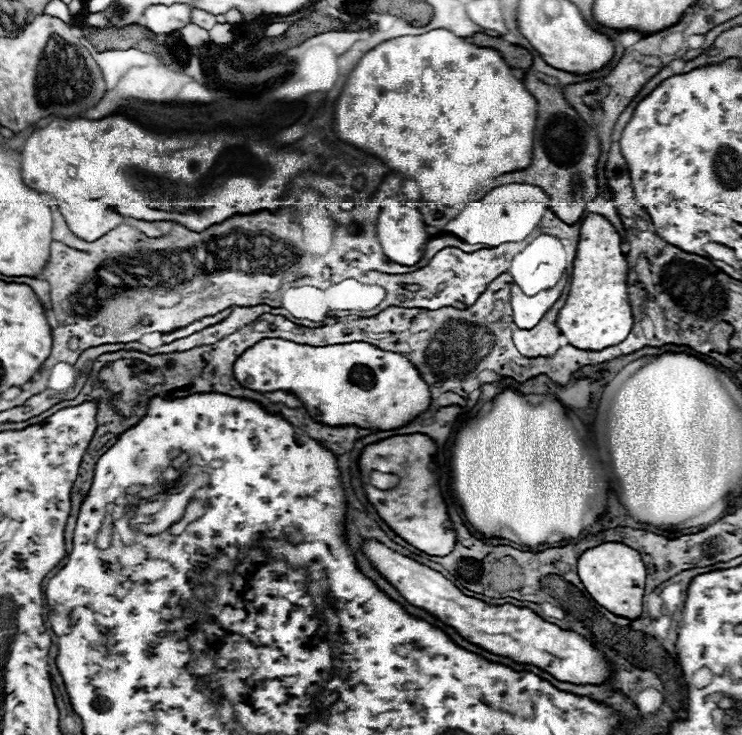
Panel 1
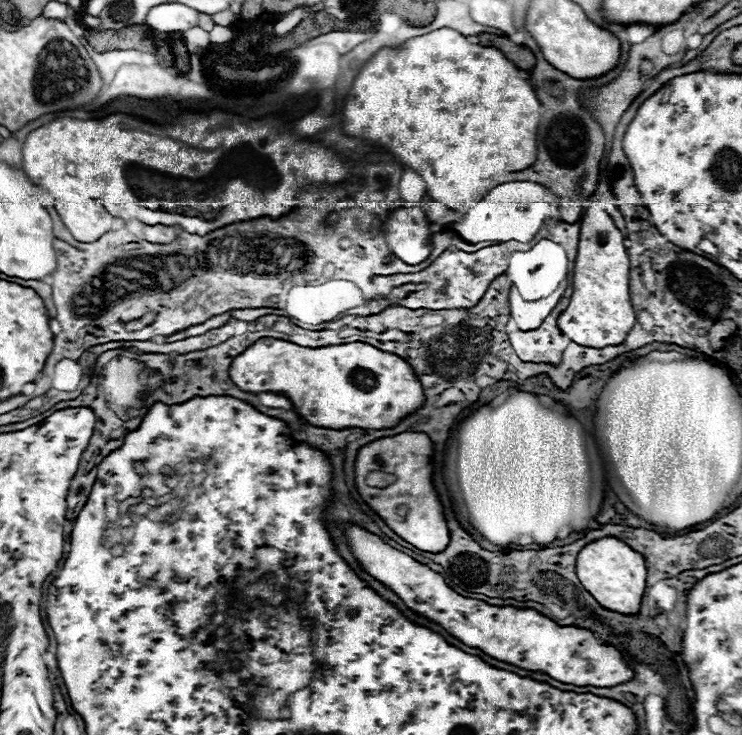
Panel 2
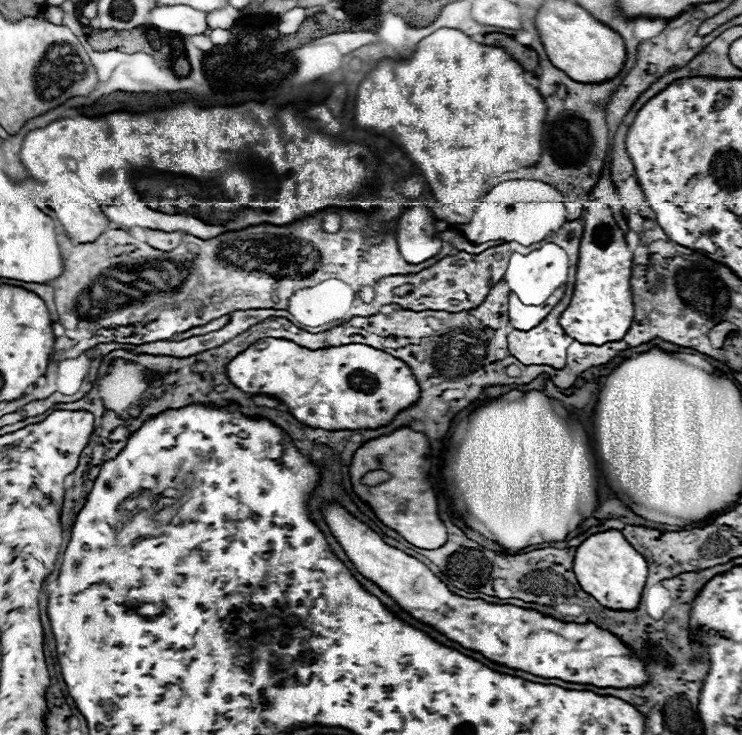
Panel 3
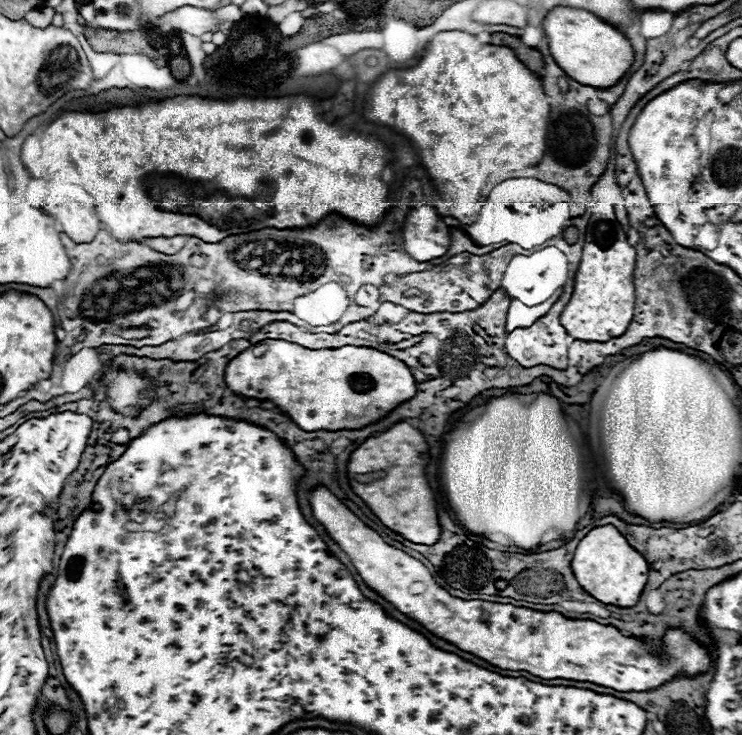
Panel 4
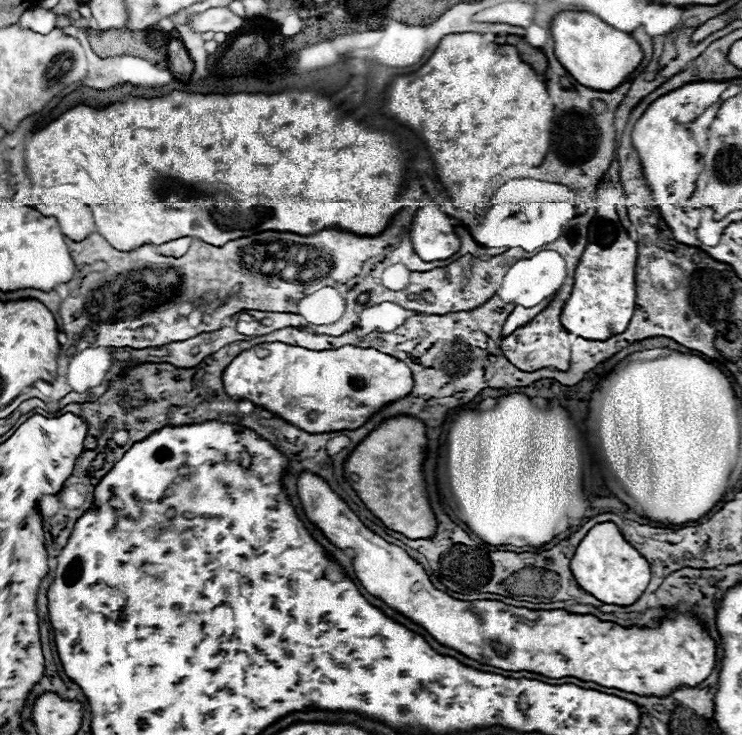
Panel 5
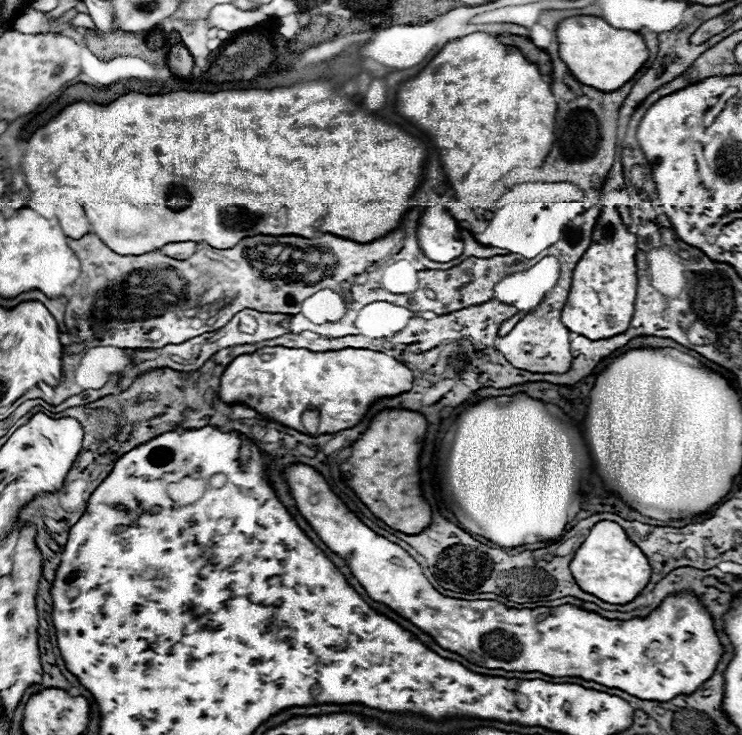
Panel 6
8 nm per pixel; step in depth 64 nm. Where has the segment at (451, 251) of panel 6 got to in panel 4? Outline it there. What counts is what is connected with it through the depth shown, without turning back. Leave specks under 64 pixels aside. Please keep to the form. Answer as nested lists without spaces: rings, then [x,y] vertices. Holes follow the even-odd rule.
[[[420,206],[410,212],[402,236],[408,254],[418,262],[428,262],[444,256],[452,244],[448,226],[430,206]]]

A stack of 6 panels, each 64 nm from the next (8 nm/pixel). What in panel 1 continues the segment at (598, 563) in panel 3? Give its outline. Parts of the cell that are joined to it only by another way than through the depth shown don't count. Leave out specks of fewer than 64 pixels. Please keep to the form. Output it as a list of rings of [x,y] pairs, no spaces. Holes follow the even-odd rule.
[[[604,542],[600,546],[588,548],[578,558],[578,576],[588,590],[588,594],[604,608],[608,608],[616,616],[628,616],[634,620],[642,614],[642,598],[644,598],[644,582],[646,568],[642,556],[620,542]]]

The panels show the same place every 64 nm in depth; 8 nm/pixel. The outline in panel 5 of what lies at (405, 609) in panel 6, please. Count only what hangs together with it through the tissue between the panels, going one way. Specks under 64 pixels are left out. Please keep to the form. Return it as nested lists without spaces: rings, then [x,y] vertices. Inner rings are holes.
[[[302,472],[298,474],[296,482],[298,498],[302,502],[304,514],[308,520],[340,550],[352,550],[352,566],[356,578],[366,588],[368,594],[380,598],[396,612],[404,614],[412,622],[420,624],[426,632],[430,632],[442,646],[454,648],[460,654],[502,670],[510,672],[536,672],[548,678],[564,678],[574,676],[584,682],[596,682],[606,688],[618,688],[638,696],[668,696],[676,688],[694,688],[702,680],[706,680],[714,668],[716,660],[716,642],[708,634],[708,628],[698,622],[698,618],[690,612],[670,612],[666,618],[658,622],[654,628],[640,628],[640,626],[620,626],[614,622],[602,622],[592,614],[574,614],[566,610],[528,610],[508,606],[498,600],[454,600],[452,596],[436,590],[426,576],[422,564],[410,558],[402,548],[386,542],[372,530],[368,530],[360,518],[348,508],[348,504],[332,492],[332,488],[316,474]]]

